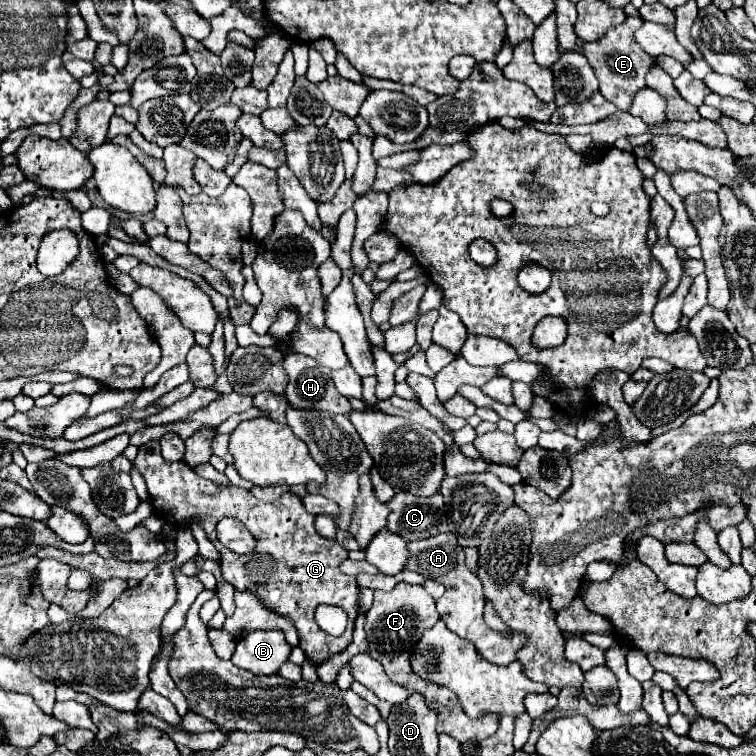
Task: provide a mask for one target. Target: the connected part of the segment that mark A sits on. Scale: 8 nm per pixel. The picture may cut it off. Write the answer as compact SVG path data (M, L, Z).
M440 533L422 541L410 541L408 543L410 549L410 561L408 561L408 569L422 573L426 579L434 579L440 581L446 587L446 593L436 601L436 609L440 613L440 617L444 619L444 623L448 625L448 629L456 635L460 635L462 639L468 639L476 645L478 653L482 653L482 657L486 657L492 663L514 663L516 653L528 643L528 637L524 633L502 633L496 629L490 629L484 619L482 619L482 611L484 611L484 595L482 595L482 585L480 579L464 565L464 549L458 545L458 539L452 533Z

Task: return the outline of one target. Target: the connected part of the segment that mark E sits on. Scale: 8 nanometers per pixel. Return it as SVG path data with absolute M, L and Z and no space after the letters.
M626 17L626 21L622 25L616 25L612 29L608 29L608 33L594 41L594 43L584 43L584 55L590 61L598 81L600 81L600 93L614 103L618 109L628 111L632 105L634 95L640 89L646 89L646 73L650 71L654 57L648 55L636 41L634 41L634 31L642 25L644 21L640 17Z

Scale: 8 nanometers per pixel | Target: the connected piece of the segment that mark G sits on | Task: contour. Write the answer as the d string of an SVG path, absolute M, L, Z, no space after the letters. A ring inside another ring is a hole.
M148 441L140 445L134 463L146 479L150 503L154 503L154 515L174 527L188 527L194 521L202 523L202 529L220 553L220 567L224 579L238 591L254 593L270 611L292 621L298 631L298 647L304 651L306 659L312 665L322 665L330 661L352 643L360 589L356 577L348 577L340 571L340 563L348 557L348 551L338 541L328 541L318 535L318 531L314 529L316 517L304 509L302 501L296 495L286 493L274 503L262 503L246 489L232 485L228 489L220 489L218 485L212 485L212 481L202 479L184 461L166 461L160 455L158 441ZM224 515L234 517L246 525L246 529L256 539L254 551L238 555L218 541L216 523L224 519ZM320 603L338 605L348 613L348 629L344 631L344 635L330 637L316 625L314 609Z

